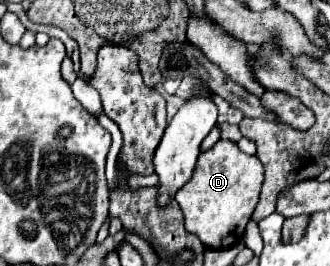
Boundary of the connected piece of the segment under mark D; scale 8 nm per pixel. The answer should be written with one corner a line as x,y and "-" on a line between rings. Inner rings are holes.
221,139
213,149
199,155
191,179
177,191
175,199
185,215
185,229
211,249
231,247
241,241
247,221
259,201
263,185
263,163
243,153
237,143

